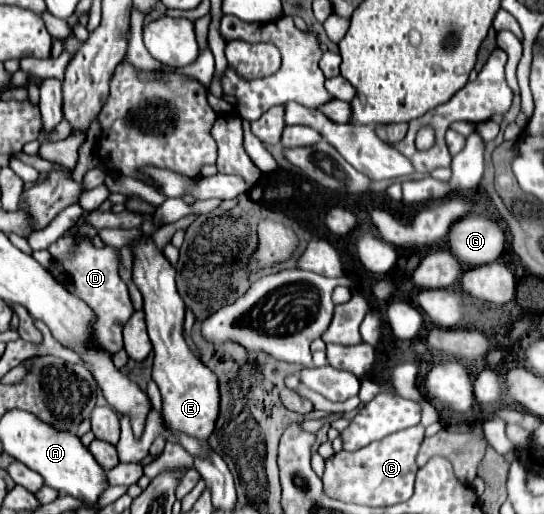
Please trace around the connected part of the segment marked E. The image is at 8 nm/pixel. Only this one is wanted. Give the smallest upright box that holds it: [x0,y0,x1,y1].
[132,237,218,439]

